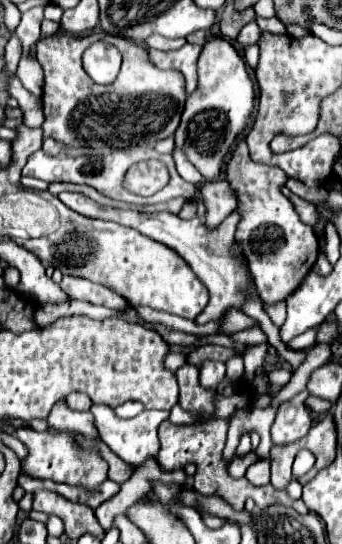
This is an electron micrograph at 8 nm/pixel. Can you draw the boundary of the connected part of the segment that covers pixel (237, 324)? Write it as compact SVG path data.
M230 308L224 312L224 316L220 318L220 332L218 334L224 334L224 336L232 336L240 330L246 330L246 328L252 328L252 326L258 326L256 320L248 318L242 310L238 308Z

